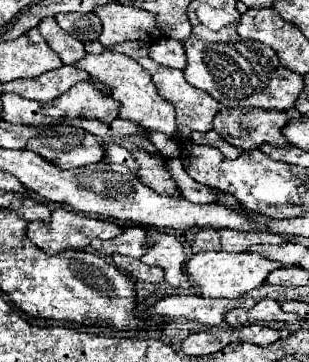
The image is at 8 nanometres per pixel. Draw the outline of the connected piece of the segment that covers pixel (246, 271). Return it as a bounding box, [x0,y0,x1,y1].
[187,250,281,298]

